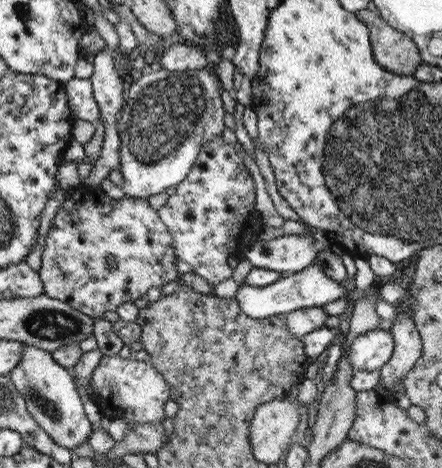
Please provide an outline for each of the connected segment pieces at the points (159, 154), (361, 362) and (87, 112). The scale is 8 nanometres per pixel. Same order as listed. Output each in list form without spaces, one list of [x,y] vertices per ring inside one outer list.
[[[154,67],[130,76],[128,79],[127,99],[123,102],[119,119],[117,119],[118,170],[123,177],[120,189],[125,198],[143,200],[148,196],[163,192],[169,186],[179,184],[191,170],[201,143],[221,134],[224,128],[223,114],[225,111],[221,106],[219,90],[223,90],[223,87],[219,78],[211,74],[207,68],[179,72]]]
[[[379,328],[368,330],[351,341],[347,352],[346,360],[353,371],[378,372],[393,352],[393,338]]]
[[[71,78],[64,83],[67,106],[73,120],[86,120],[94,123],[98,120],[99,109],[93,98],[93,89],[89,79]]]

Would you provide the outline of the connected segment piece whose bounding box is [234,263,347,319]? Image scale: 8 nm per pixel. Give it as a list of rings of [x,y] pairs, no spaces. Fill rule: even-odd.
[[[313,264],[305,267],[296,273],[285,278],[277,278],[267,286],[249,286],[240,285],[234,298],[237,300],[239,310],[247,318],[267,318],[269,316],[277,316],[277,314],[287,314],[300,308],[321,307],[322,304],[343,298],[347,295],[345,288],[340,282],[335,282],[331,278],[327,278],[321,269]]]

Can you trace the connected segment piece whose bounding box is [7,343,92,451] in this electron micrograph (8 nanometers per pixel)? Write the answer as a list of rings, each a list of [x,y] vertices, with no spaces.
[[[23,343],[20,360],[7,378],[23,400],[25,411],[57,445],[72,451],[77,445],[88,441],[92,429],[82,408],[83,400],[79,397],[69,369],[58,366],[50,352]]]

